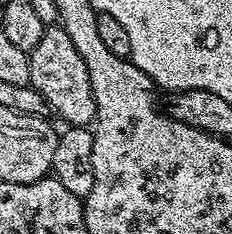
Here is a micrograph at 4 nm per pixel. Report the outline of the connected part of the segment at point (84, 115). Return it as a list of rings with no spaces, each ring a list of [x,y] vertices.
[[[47,26],[43,29],[43,37],[29,54],[31,61],[30,87],[42,94],[52,113],[56,112],[67,126],[87,126],[95,118],[95,99],[93,86],[89,82],[89,70],[85,70],[85,61],[77,54],[77,46],[73,46],[69,34],[65,34],[62,26]]]

